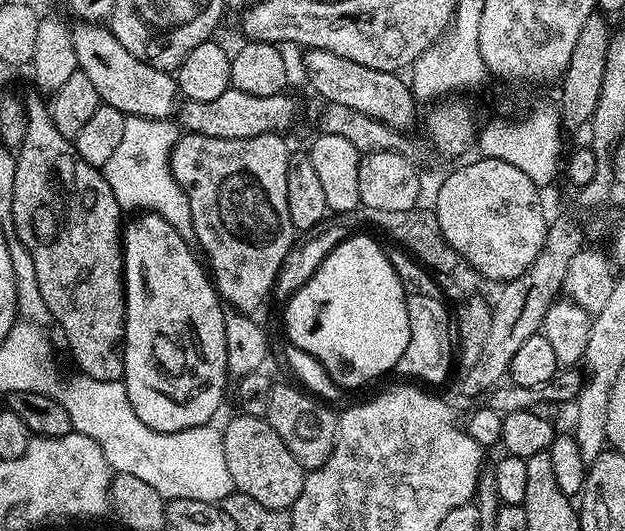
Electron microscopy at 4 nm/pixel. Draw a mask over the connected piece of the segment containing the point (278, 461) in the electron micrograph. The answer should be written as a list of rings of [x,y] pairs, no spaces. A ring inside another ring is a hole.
[[[234,414],[234,419],[223,427],[221,440],[227,457],[227,469],[231,473],[234,488],[247,497],[255,497],[259,505],[284,511],[292,508],[305,484],[306,472],[295,457],[283,445],[279,433],[271,429],[268,419],[259,415]]]

